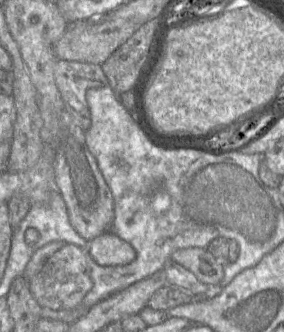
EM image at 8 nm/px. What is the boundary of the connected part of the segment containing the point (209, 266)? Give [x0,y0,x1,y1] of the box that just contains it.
[171,248,224,287]

